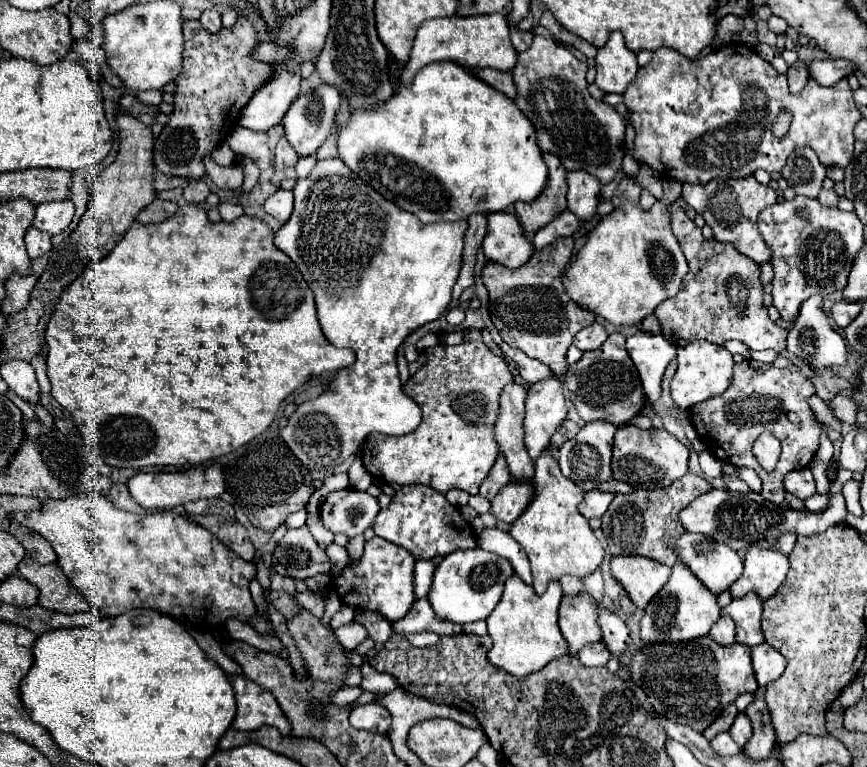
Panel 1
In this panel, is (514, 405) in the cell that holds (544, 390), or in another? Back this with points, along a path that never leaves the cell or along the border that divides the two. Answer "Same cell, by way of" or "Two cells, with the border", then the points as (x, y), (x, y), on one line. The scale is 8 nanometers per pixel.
Two cells, with the border (527, 387), (523, 427), (528, 454), (535, 461)

